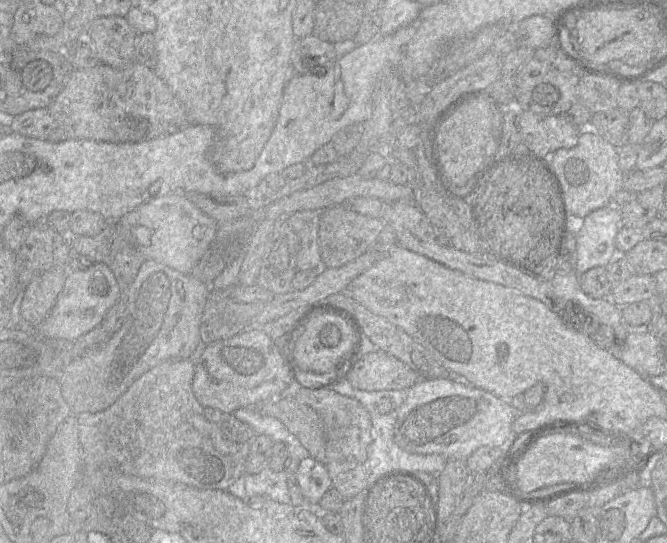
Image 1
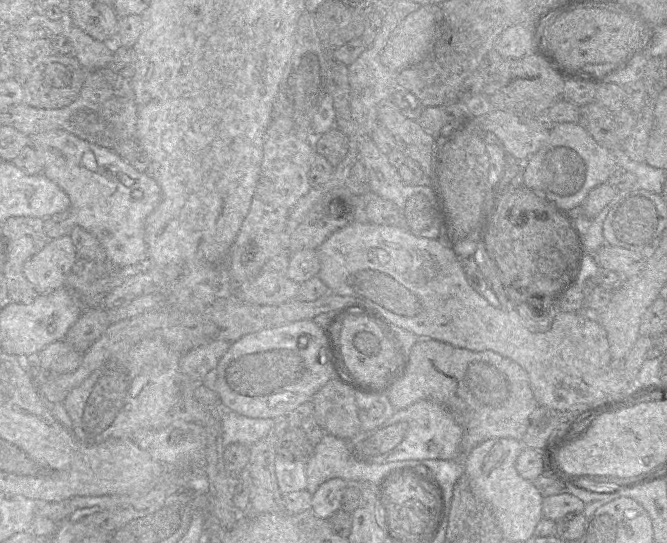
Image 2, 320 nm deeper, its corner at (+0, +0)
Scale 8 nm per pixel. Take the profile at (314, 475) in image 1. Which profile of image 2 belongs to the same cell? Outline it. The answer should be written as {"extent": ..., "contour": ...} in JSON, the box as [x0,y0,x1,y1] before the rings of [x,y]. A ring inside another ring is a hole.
{"extent":[311,478,348,519],"contour":[[[340,478],[322,483],[312,494],[311,511],[319,518],[328,519],[341,508],[342,497],[348,484]]]}

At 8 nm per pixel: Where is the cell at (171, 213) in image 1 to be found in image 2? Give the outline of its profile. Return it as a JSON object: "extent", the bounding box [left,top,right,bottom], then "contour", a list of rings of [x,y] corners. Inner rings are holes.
{"extent":[29,130,162,268],"contour":[[[65,130],[33,134],[29,136],[29,144],[42,161],[42,173],[69,197],[72,222],[97,238],[116,268],[143,265],[147,261],[145,221],[162,199],[155,180],[137,171],[113,149],[90,143]]]}

